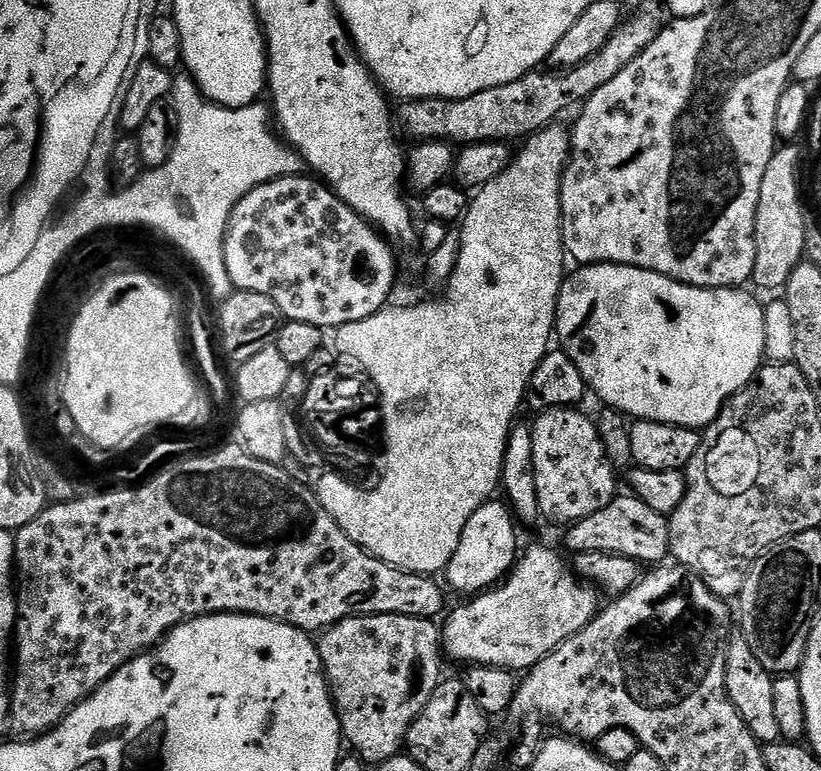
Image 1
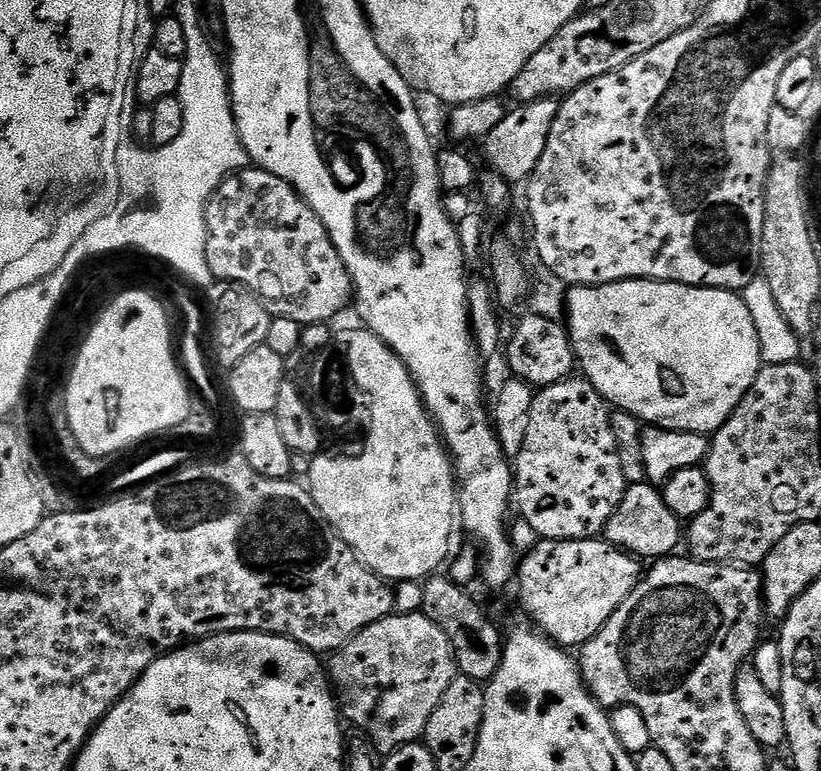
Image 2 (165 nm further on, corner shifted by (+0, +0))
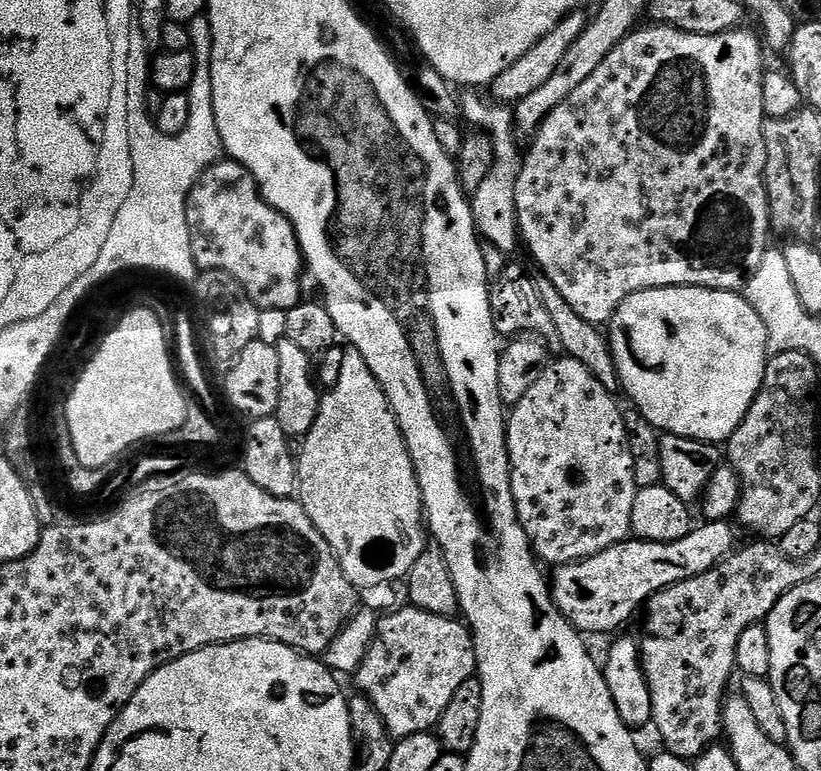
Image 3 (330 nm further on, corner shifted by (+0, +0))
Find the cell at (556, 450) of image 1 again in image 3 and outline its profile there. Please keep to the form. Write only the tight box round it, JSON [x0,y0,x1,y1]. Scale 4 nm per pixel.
[506,358,637,566]

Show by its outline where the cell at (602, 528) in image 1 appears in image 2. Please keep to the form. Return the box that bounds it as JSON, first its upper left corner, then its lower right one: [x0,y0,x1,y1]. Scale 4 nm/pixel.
[602,482,682,562]

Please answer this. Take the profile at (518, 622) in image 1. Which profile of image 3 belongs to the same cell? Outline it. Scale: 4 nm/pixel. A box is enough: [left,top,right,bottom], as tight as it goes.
[550,520,737,633]

